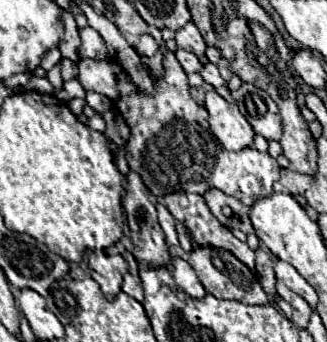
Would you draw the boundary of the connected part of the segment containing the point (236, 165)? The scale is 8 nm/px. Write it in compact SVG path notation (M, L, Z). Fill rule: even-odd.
M173 52L163 56L165 78L155 80L153 94L141 94L131 82L125 70L113 60L81 60L79 82L87 92L105 94L131 124L131 138L127 144L127 162L135 170L145 186L159 198L171 192L203 194L215 186L221 192L237 198L241 204L251 206L257 198L273 192L273 182L279 178L279 164L267 154L255 148L243 148L229 152L209 132L207 110L189 96L187 74L175 60Z

